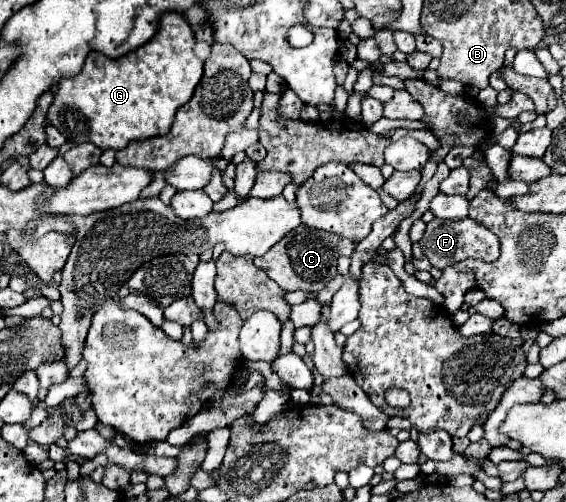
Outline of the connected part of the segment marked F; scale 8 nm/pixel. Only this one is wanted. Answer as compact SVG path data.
M433 219L431 223L427 223L425 235L419 239L419 245L421 245L425 257L429 259L429 263L437 269L445 269L445 267L449 267L457 261L469 259L469 257L491 263L499 255L497 235L491 233L489 229L485 229L483 225L477 225L477 221L473 221L473 219L459 219L459 221Z

